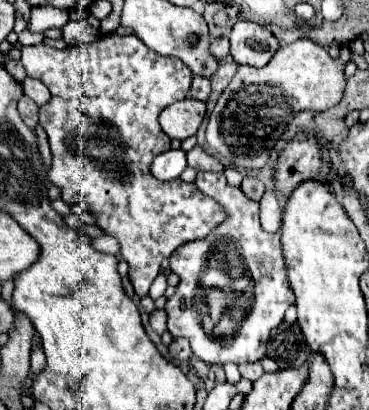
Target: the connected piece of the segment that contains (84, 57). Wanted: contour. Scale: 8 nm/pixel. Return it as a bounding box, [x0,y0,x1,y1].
[20,33,228,295]

